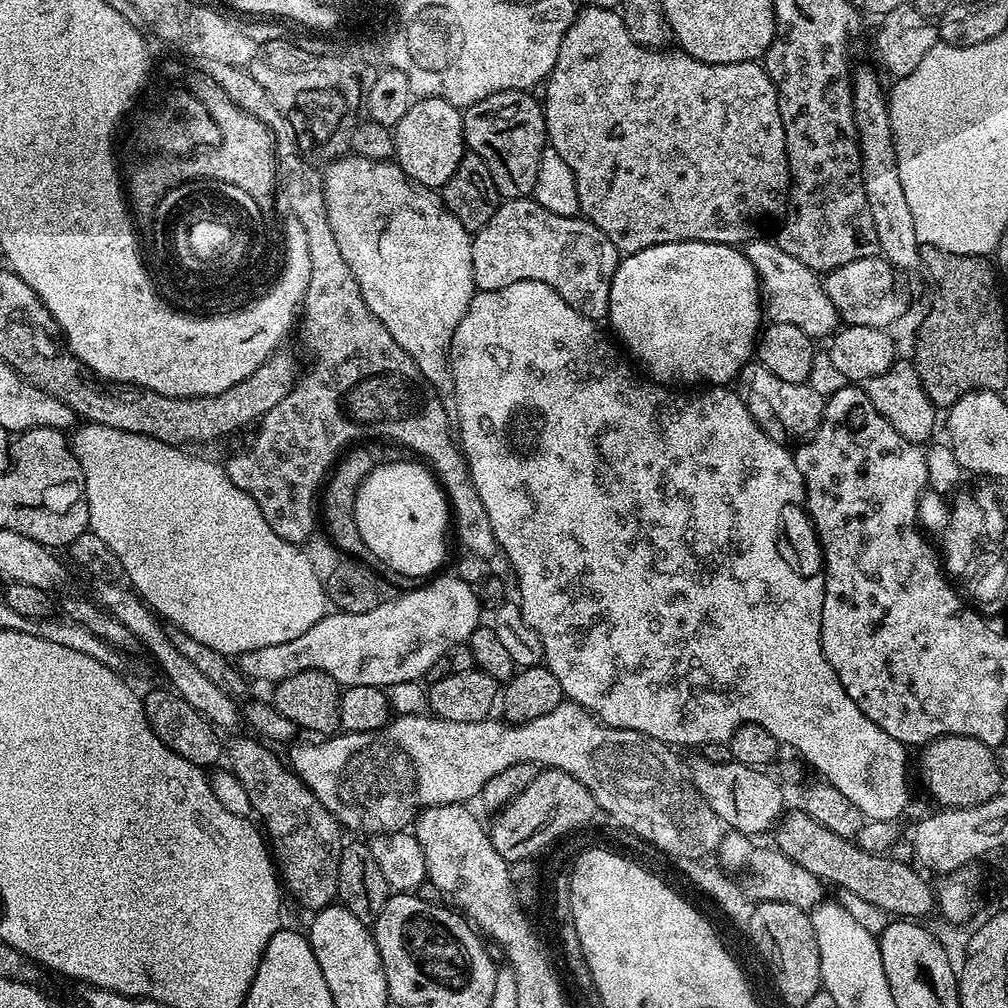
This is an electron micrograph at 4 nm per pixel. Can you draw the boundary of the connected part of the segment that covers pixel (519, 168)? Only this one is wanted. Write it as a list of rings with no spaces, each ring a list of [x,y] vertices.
[[[502,90],[467,105],[463,109],[465,145],[490,170],[490,178],[504,200],[522,200],[532,196],[538,178],[538,162],[546,147],[544,113],[528,90]]]

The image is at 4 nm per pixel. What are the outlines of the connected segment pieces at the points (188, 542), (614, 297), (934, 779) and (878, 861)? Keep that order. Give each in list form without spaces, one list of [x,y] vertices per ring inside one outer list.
[[[81,423],[71,433],[70,443],[72,453],[80,464],[84,475],[84,489],[88,499],[88,527],[98,536],[121,560],[124,567],[123,575],[127,583],[148,603],[149,608],[157,617],[169,620],[176,628],[181,628],[192,640],[221,652],[224,656],[236,658],[241,652],[252,651],[258,647],[270,646],[274,643],[288,642],[292,638],[303,634],[310,626],[314,626],[326,614],[326,588],[322,583],[322,576],[316,573],[310,557],[304,553],[303,547],[286,542],[270,530],[270,522],[262,518],[262,510],[258,510],[258,502],[250,498],[234,482],[230,482],[228,473],[223,463],[215,464],[204,456],[191,456],[191,451],[175,444],[167,444],[161,440],[155,440],[142,434],[134,434],[126,430],[114,430],[110,426],[101,424]]]
[[[687,240],[686,242],[674,242],[673,244],[659,244],[658,246],[650,246],[646,250],[627,253],[614,270],[606,320],[607,323],[612,323],[613,330],[624,339],[625,346],[644,363],[645,370],[643,369],[643,371],[653,381],[665,386],[675,385],[675,380],[680,383],[680,386],[728,386],[739,377],[745,364],[753,359],[756,341],[762,331],[760,316],[762,320],[760,280],[756,277],[754,266],[749,260],[745,259],[743,251],[730,244]]]
[[[940,736],[937,740],[923,745],[920,756],[920,776],[924,779],[924,788],[937,800],[939,807],[944,810],[955,810],[958,808],[969,808],[975,804],[985,804],[992,800],[1002,791],[1002,775],[996,753],[991,747],[978,738],[969,736]]]
[[[802,810],[791,812],[781,819],[775,829],[775,847],[821,882],[832,883],[837,889],[845,888],[858,894],[871,905],[881,907],[892,918],[924,918],[920,916],[926,915],[931,908],[933,911],[933,885],[928,885],[929,877],[917,871],[912,864],[894,861],[888,854],[867,853],[852,840],[839,837],[826,830],[826,826],[814,822],[810,814]]]

